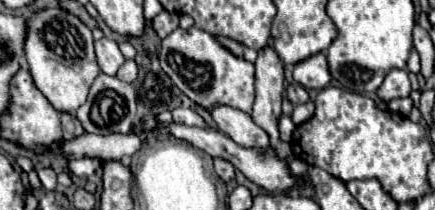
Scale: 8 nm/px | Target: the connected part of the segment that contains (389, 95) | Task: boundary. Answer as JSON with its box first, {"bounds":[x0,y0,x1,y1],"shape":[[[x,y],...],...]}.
{"bounds":[377,70,411,102],"shape":[[[391,70],[377,90],[377,96],[383,102],[391,102],[395,98],[407,98],[409,94],[411,94],[411,82],[407,70]]]}

